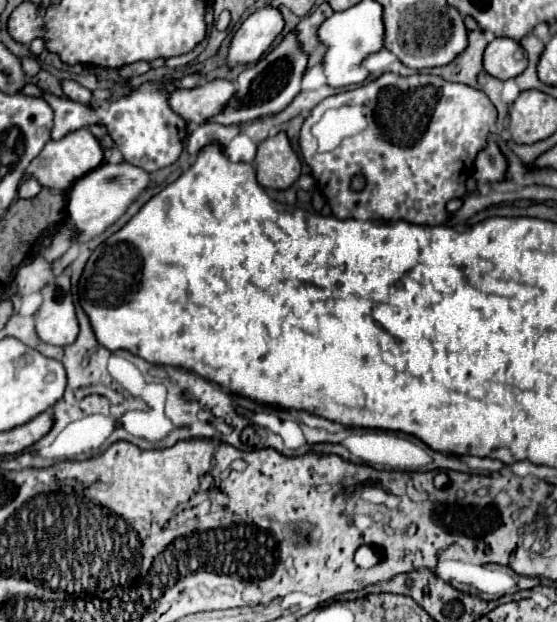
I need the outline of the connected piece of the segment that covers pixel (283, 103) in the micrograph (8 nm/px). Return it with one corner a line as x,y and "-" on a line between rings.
288,33
280,41
280,45
270,49
266,55
262,55
258,59
258,63
252,65
252,69
244,69
238,75
238,79
234,83
236,93
232,95
228,105
224,105
224,109
216,117
210,117
208,121
220,123
220,125
242,125
248,121
278,115
300,93
300,81
302,81
302,73
306,69
306,63
308,63
308,57
300,51
296,35

